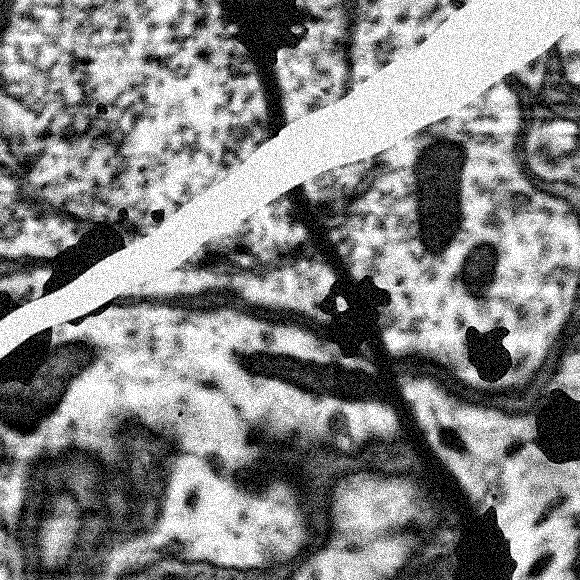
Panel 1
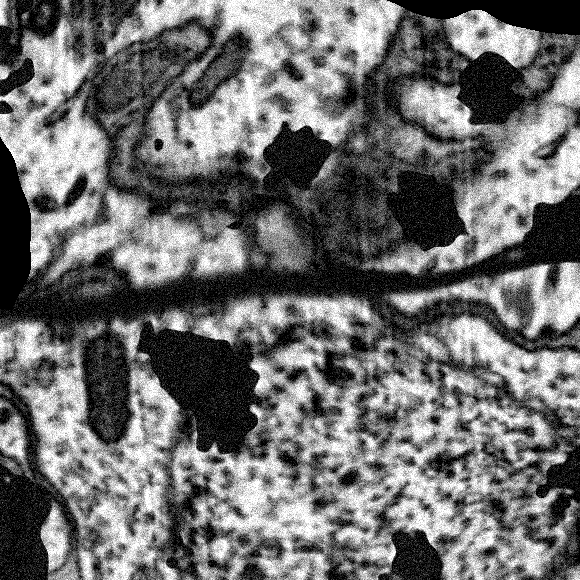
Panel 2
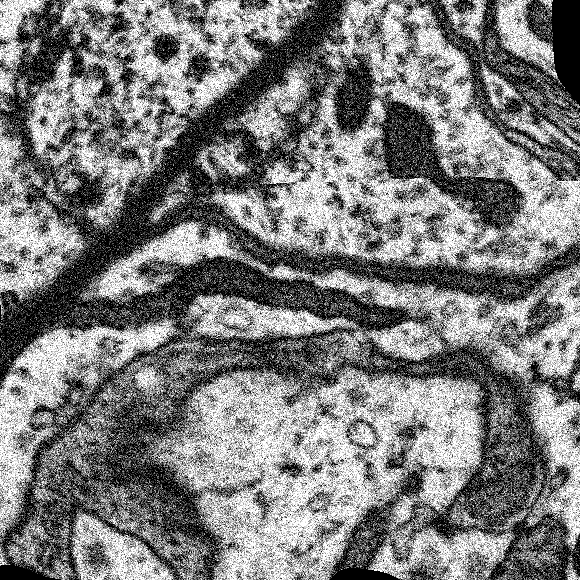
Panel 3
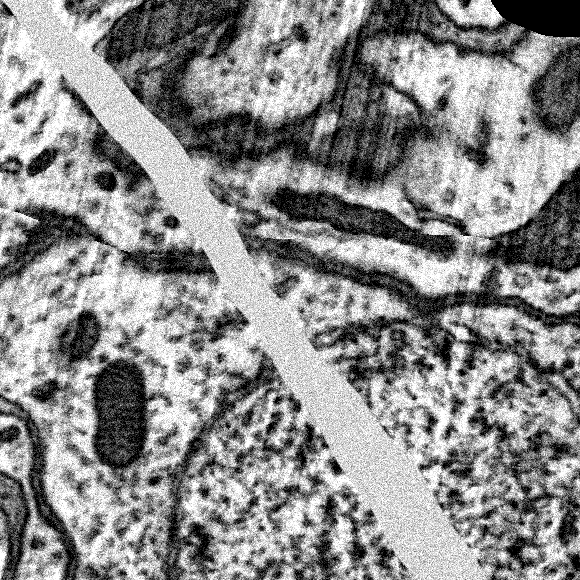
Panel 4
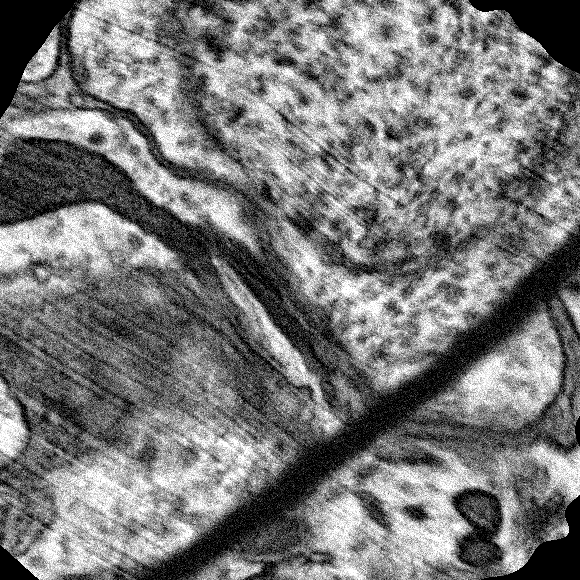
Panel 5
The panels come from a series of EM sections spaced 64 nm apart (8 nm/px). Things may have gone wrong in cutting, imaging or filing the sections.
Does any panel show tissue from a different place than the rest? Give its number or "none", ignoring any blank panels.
none

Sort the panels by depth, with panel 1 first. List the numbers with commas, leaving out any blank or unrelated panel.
1, 4, 2, 5, 3

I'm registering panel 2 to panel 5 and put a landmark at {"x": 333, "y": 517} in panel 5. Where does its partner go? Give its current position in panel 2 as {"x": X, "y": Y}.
{"x": 67, "y": 161}

